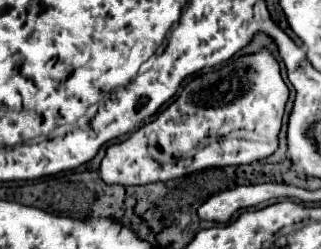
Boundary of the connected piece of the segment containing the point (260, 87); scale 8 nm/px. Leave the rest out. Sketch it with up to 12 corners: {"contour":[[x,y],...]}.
{"contour":[[268,52],[182,86],[100,178],[138,186],[278,148],[288,86]]}

